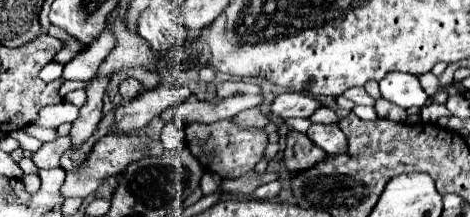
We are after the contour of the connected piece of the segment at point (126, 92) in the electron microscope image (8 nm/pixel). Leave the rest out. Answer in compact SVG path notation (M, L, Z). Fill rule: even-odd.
M128 77L128 79L122 81L122 85L120 85L120 95L122 95L124 101L130 101L130 99L138 97L138 95L142 93L142 89L144 89L144 85L142 85L140 81Z

